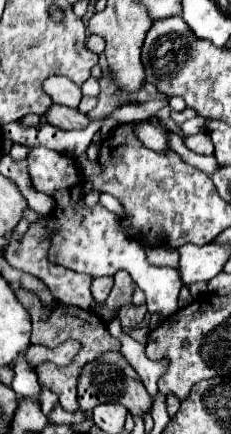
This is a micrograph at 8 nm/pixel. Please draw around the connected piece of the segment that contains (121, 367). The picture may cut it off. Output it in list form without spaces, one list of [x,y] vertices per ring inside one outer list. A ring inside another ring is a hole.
[[[105,352],[97,356],[95,360],[87,362],[81,370],[79,382],[77,382],[77,394],[79,394],[79,406],[81,410],[93,410],[93,406],[99,406],[107,400],[117,400],[121,402],[133,416],[143,418],[145,412],[151,410],[153,398],[145,390],[139,374],[133,370],[133,366],[123,358],[121,352]]]

